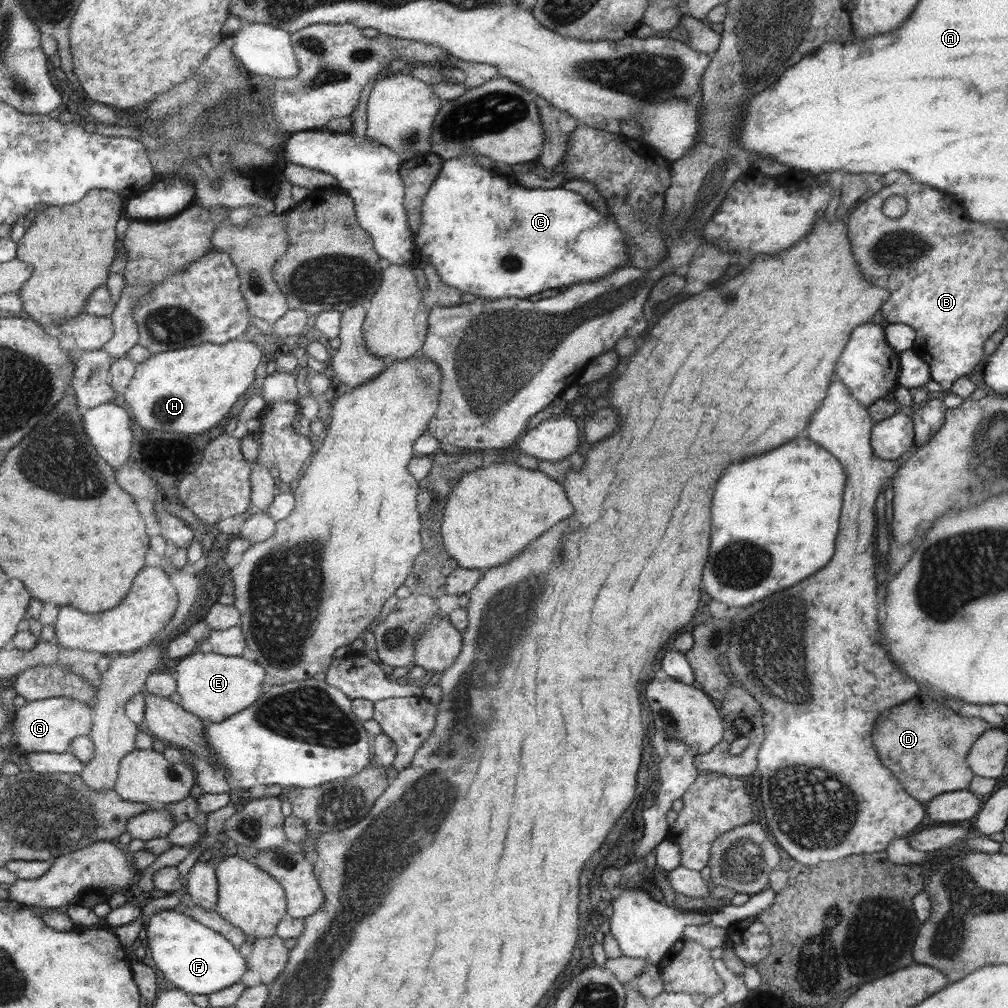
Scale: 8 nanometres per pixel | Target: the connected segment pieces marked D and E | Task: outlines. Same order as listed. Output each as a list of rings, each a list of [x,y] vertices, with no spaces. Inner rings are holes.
[[[924,696],[920,702],[912,698],[912,702],[896,706],[896,710],[888,710],[888,714],[880,718],[880,726],[876,726],[876,746],[880,746],[884,766],[908,786],[908,794],[916,794],[920,802],[927,804],[939,794],[968,790],[975,773],[966,764],[966,756],[990,728],[991,723],[982,718],[958,716],[950,708]]]
[[[195,653],[186,656],[176,666],[177,692],[182,697],[181,707],[209,723],[217,723],[255,705],[263,696],[263,682],[267,676],[263,666],[243,657]]]

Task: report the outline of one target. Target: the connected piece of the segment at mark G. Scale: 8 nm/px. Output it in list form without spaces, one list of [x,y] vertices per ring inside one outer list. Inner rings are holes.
[[[65,697],[30,701],[18,712],[17,742],[30,753],[70,753],[76,738],[92,734],[95,726],[96,710],[87,703]]]

